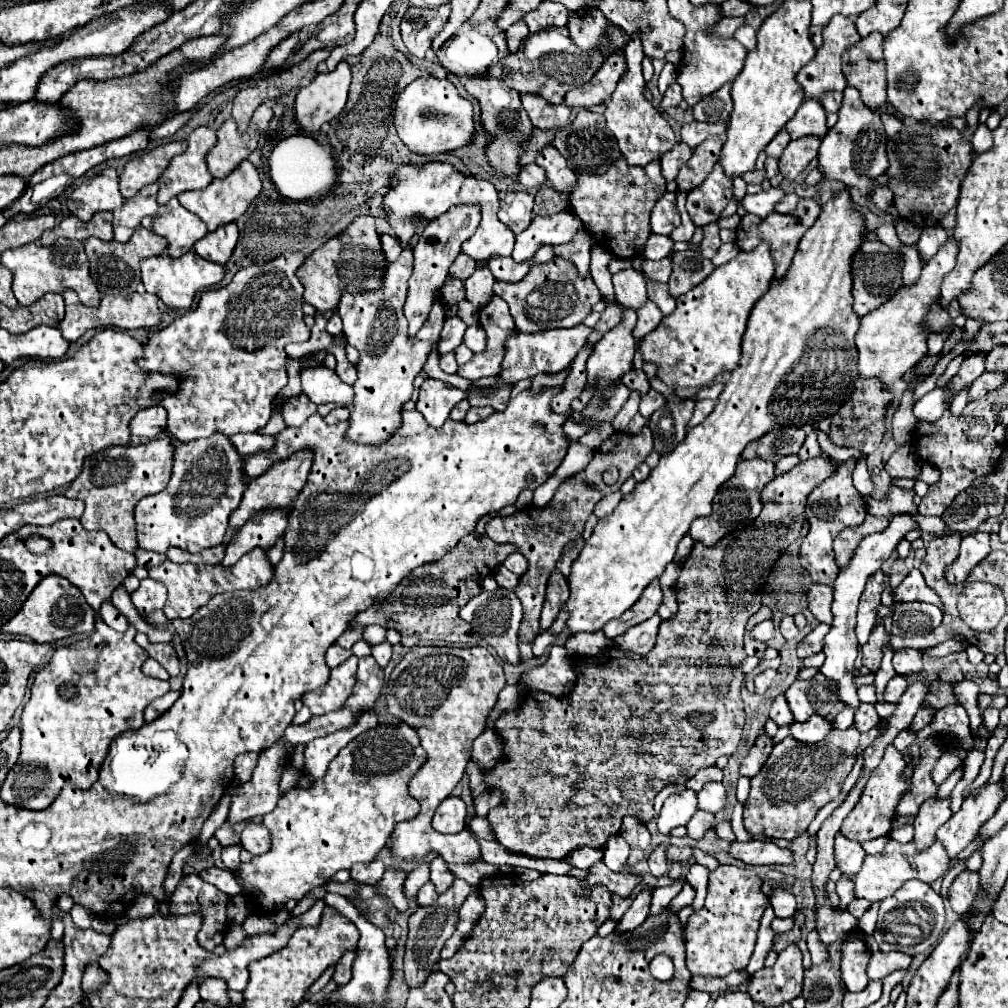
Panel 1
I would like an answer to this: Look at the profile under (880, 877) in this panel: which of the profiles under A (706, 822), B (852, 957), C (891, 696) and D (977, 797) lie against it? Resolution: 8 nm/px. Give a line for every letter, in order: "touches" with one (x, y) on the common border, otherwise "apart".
A: apart
B: apart
C: apart
D: touches (944, 850)

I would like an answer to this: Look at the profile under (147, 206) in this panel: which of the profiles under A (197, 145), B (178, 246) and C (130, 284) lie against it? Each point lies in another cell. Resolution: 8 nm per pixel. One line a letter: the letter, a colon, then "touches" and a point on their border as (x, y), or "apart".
A: touches (157, 194)
B: touches (149, 215)
C: touches (130, 237)

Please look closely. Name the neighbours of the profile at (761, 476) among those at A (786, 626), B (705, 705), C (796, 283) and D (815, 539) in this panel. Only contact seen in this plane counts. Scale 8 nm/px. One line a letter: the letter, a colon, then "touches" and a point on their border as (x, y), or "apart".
A: apart
B: touches (742, 525)
C: touches (713, 498)
D: apart

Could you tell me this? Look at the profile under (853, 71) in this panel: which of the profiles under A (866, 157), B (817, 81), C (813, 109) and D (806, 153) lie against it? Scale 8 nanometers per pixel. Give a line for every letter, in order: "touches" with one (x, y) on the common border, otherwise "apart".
A: touches (862, 99)
B: touches (841, 61)
C: apart
D: apart

